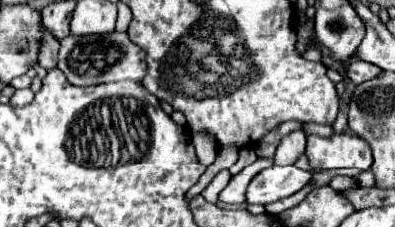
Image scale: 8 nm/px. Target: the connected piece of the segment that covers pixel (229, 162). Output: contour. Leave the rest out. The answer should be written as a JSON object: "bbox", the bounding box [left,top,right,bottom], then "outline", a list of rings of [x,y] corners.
{"bbox":[187,146,239,202],"outline":[[[221,146],[219,152],[217,152],[215,162],[205,170],[205,174],[199,178],[199,182],[187,192],[187,202],[191,202],[197,194],[201,194],[201,192],[205,190],[205,186],[211,182],[211,178],[213,178],[219,170],[231,168],[231,166],[237,162],[237,152],[239,152],[237,146]]]}

